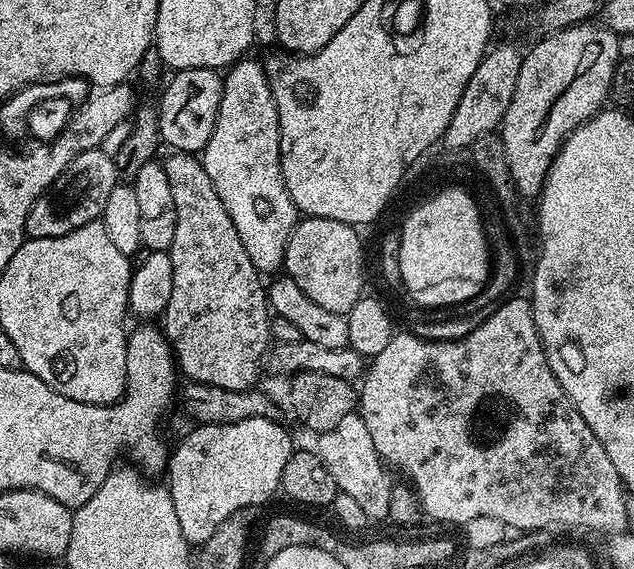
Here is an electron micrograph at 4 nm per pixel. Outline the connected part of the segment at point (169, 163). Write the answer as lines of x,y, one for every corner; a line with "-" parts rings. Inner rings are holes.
172,152
171,158
162,162
165,167
165,175
169,175
169,187
173,190
173,203
177,207
177,235
173,235
173,243
169,250
173,263
173,295
169,295
167,308
161,314
161,328
171,345
171,352
177,358
177,369
180,374
187,376
188,382
200,381
213,387
221,387
229,391
245,391
255,389
259,381
259,364
264,364
269,350
273,345
271,336
272,314
267,303
267,291
264,278
259,270
253,267
249,255
245,255
245,247
241,247
241,238
237,236
237,227
233,227
233,219
229,219
229,211
225,211
225,203
217,199
217,191
213,191
213,183
209,175
205,175
205,167
198,156
189,153

